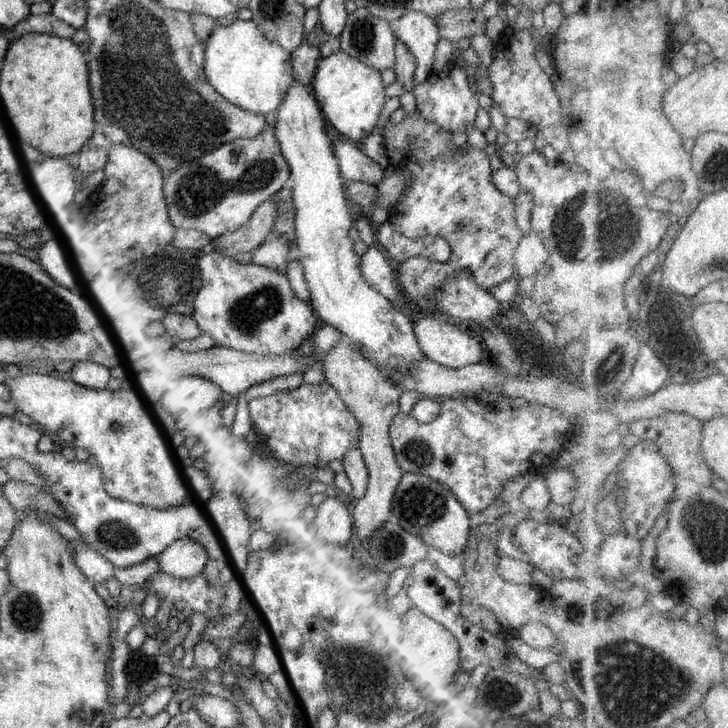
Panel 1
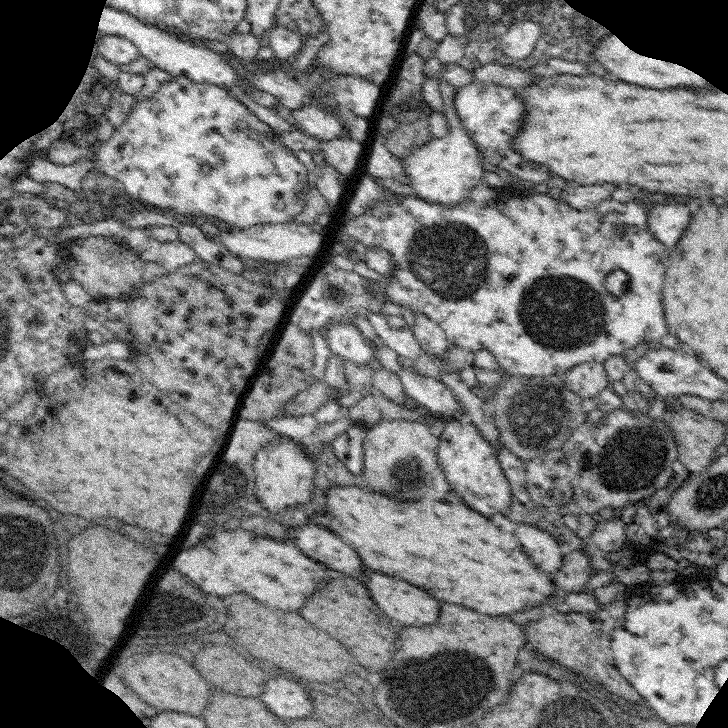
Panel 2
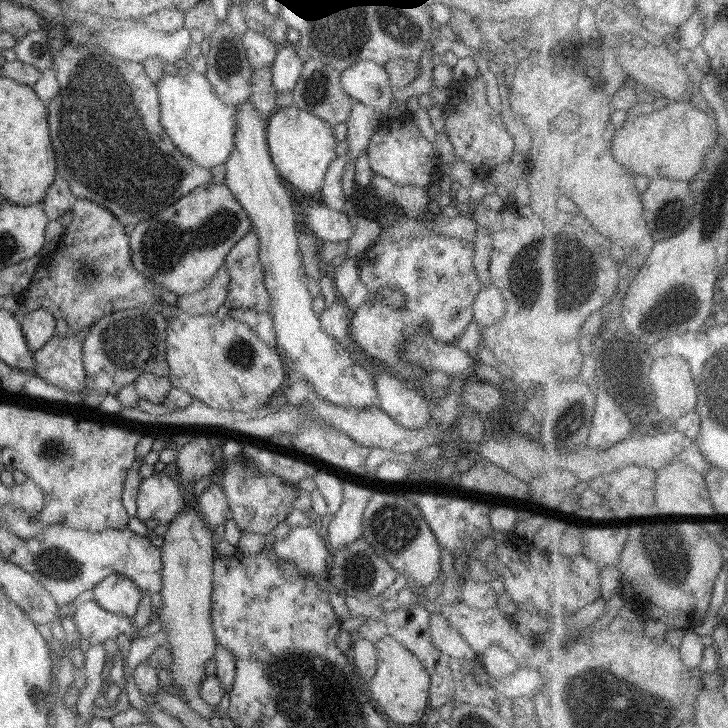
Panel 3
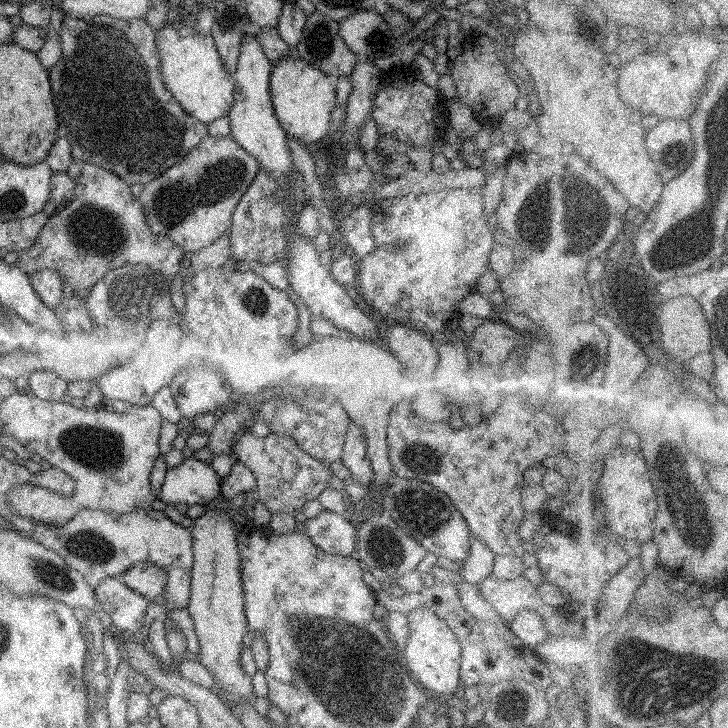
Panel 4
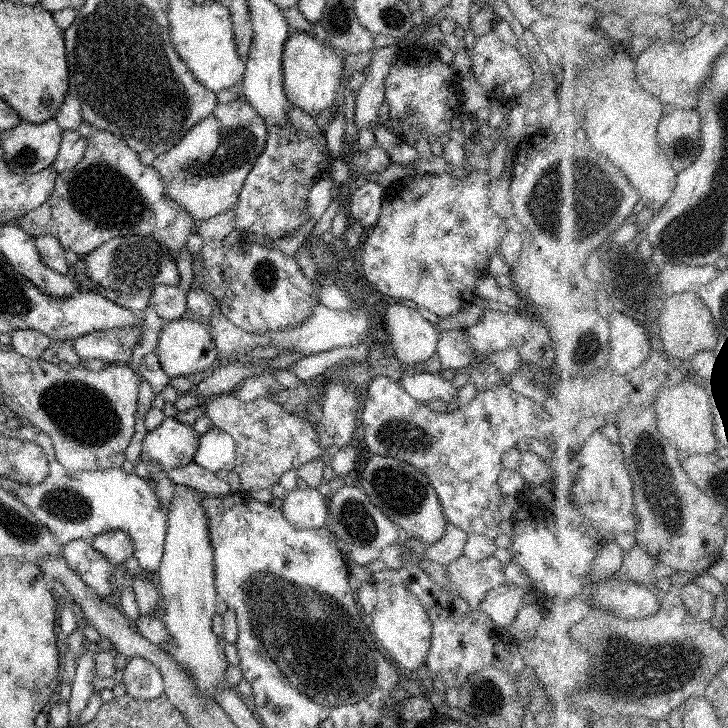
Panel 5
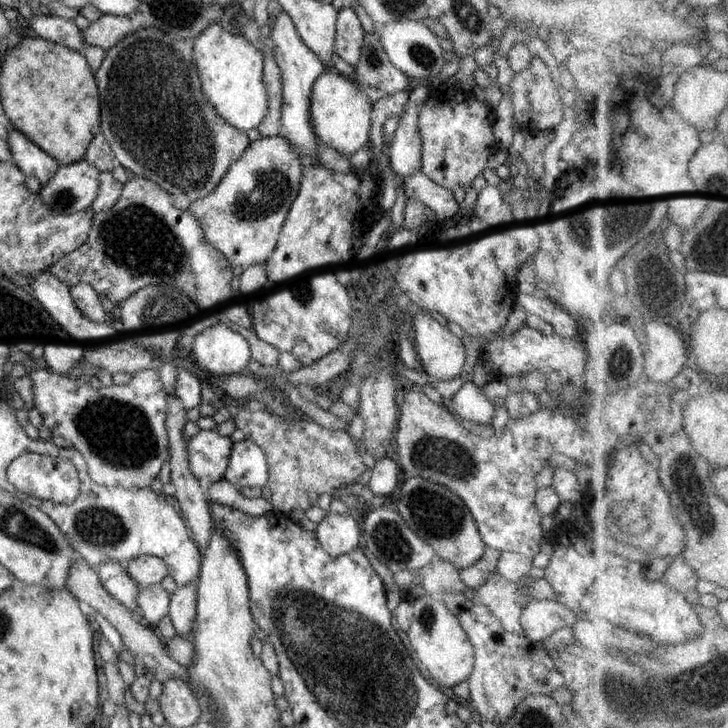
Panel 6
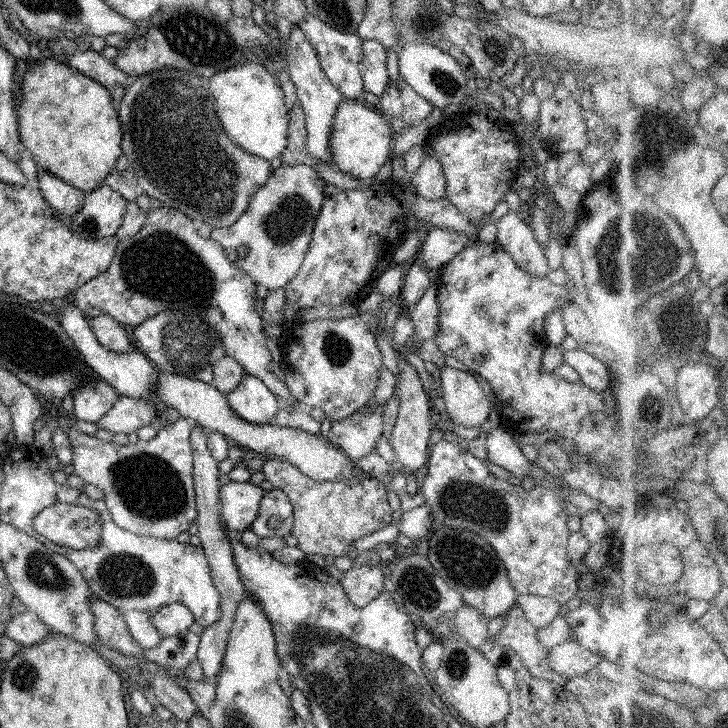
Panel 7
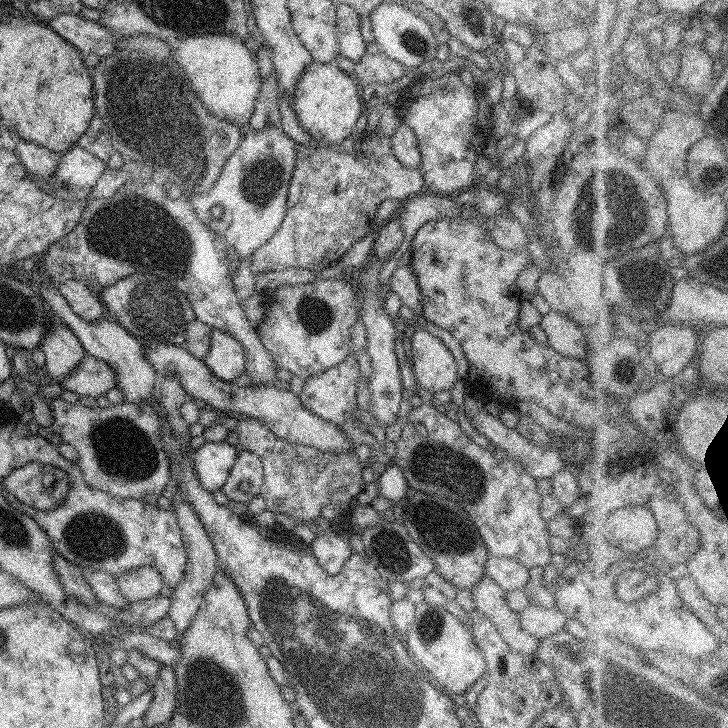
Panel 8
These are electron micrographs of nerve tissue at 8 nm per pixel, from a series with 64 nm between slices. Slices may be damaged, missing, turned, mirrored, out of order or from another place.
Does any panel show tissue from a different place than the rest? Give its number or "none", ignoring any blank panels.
2

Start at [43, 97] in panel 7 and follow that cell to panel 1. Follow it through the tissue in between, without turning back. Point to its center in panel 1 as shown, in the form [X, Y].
[45, 82]

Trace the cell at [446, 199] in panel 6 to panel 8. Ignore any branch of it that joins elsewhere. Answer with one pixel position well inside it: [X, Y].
[333, 198]

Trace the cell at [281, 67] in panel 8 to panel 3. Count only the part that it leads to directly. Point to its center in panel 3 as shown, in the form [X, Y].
[250, 175]

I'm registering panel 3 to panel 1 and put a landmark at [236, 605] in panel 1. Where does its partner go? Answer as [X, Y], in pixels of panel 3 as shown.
[173, 636]

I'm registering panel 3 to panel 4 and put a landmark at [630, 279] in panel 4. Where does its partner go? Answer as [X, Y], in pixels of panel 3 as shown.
[619, 340]

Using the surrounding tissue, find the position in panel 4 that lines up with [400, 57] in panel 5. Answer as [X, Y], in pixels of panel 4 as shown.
[384, 80]

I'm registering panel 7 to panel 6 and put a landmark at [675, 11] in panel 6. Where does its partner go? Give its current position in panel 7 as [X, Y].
[700, 41]

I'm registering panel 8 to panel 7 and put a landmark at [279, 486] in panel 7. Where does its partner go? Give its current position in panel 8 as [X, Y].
[252, 448]

